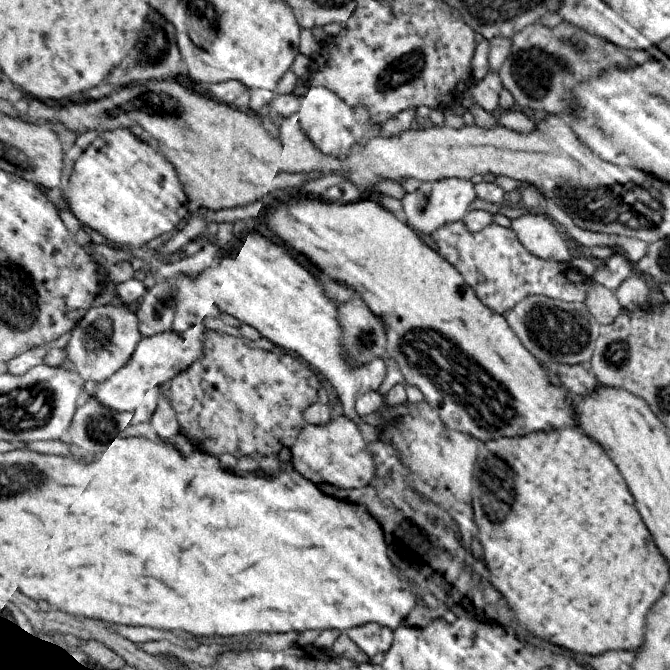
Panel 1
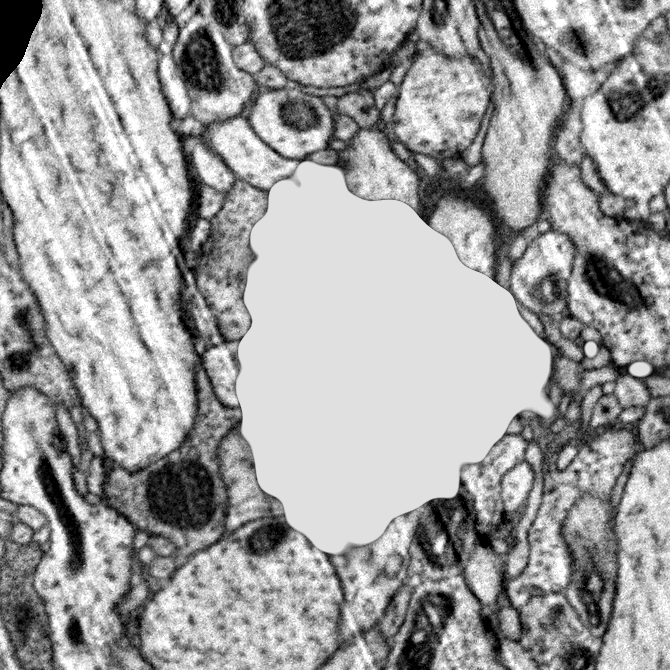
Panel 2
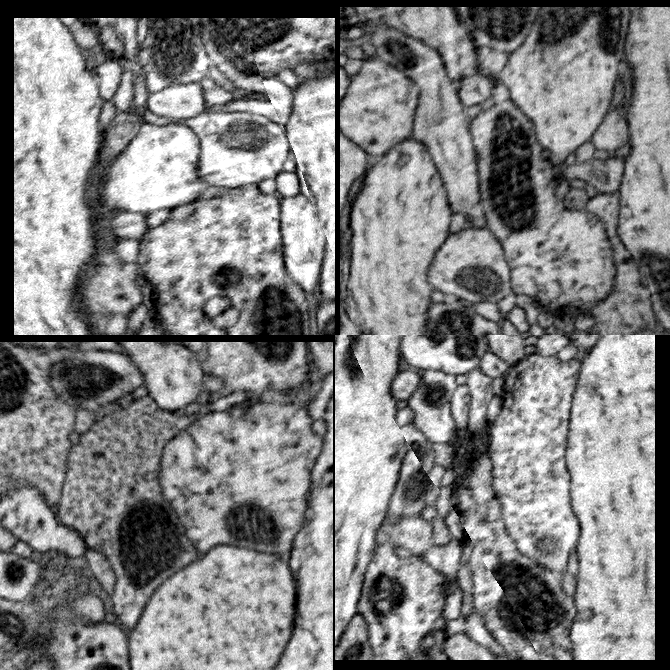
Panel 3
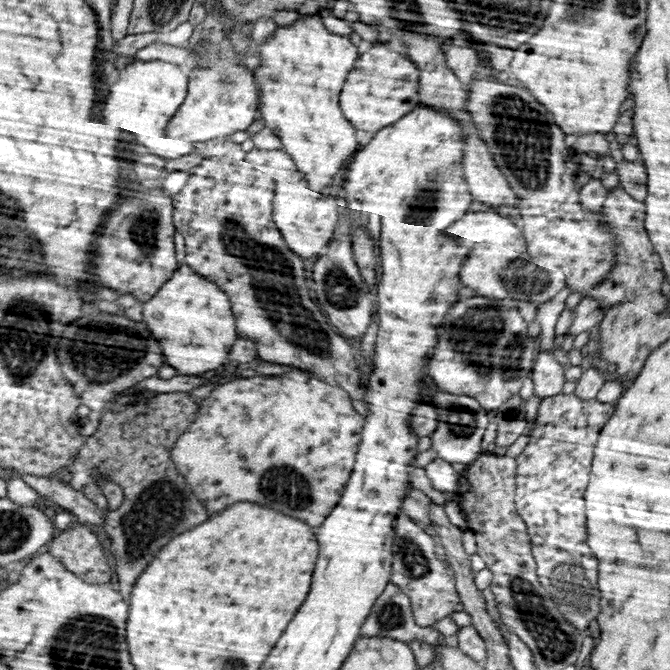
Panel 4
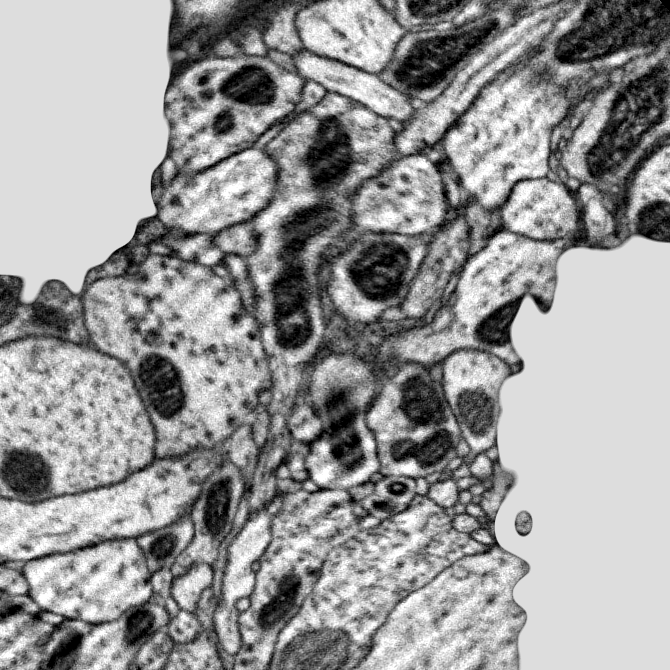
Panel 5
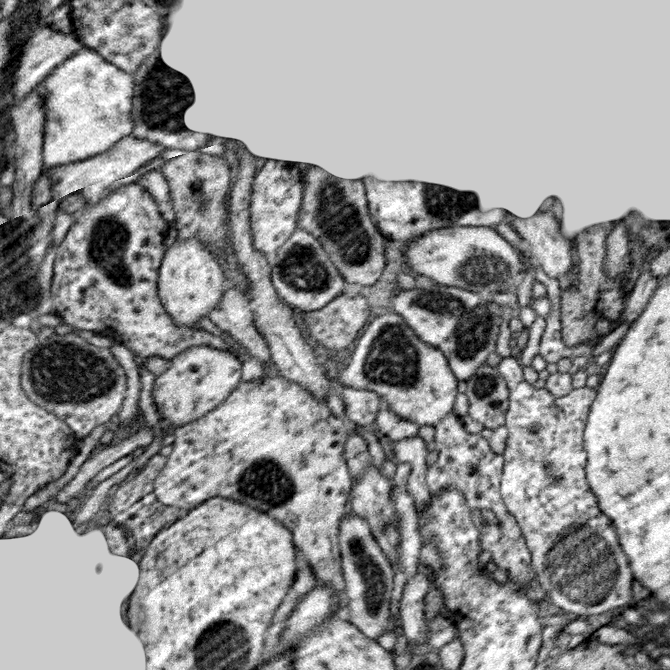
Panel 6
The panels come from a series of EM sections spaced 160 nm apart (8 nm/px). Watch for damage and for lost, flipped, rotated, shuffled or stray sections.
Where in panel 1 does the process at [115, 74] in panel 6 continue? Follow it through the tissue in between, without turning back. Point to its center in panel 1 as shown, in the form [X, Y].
[159, 365]

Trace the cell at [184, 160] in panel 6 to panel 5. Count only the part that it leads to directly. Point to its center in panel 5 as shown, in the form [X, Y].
[339, 140]

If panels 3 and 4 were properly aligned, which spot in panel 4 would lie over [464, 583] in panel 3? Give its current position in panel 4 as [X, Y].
[488, 575]

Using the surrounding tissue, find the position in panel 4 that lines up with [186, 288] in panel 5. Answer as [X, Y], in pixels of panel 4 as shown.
[252, 397]

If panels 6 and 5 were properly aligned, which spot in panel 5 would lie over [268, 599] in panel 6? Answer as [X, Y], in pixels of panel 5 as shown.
[100, 470]

